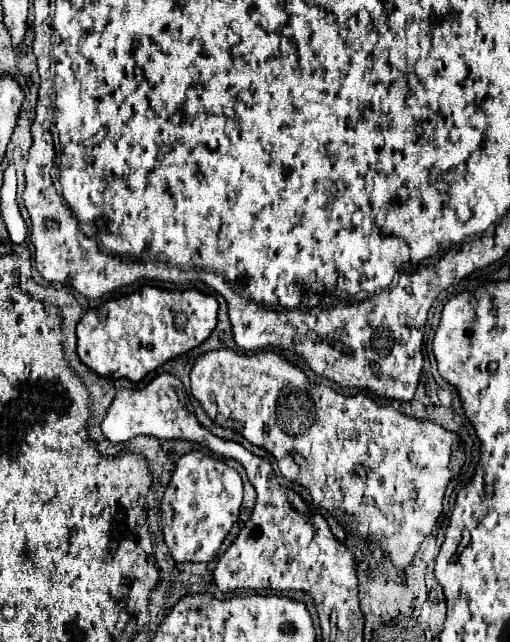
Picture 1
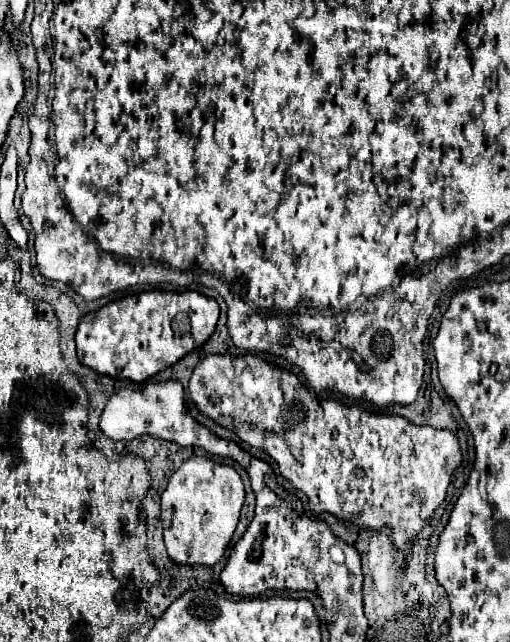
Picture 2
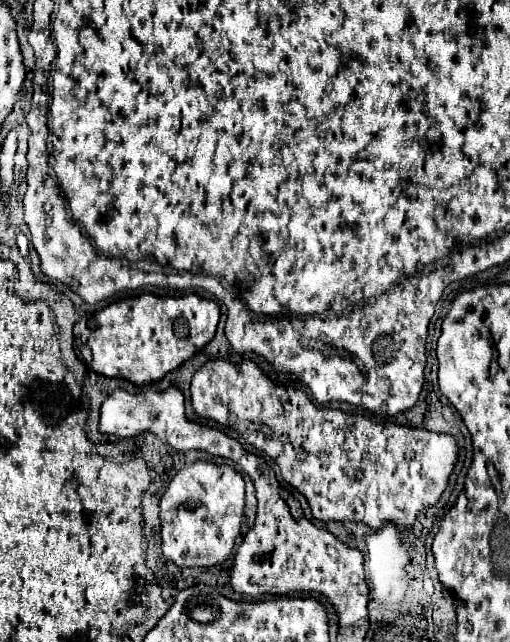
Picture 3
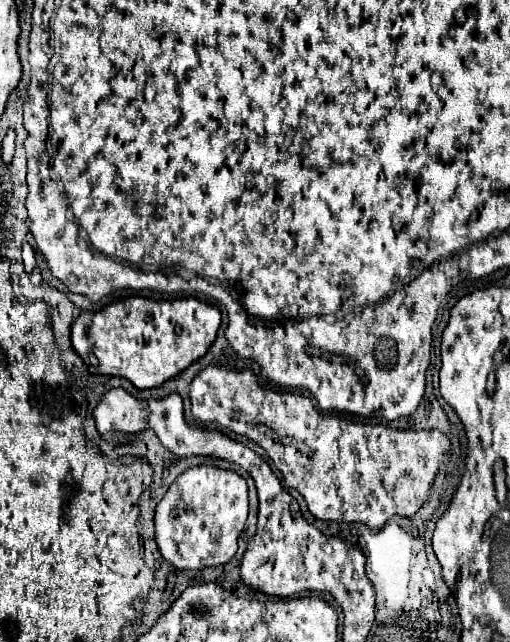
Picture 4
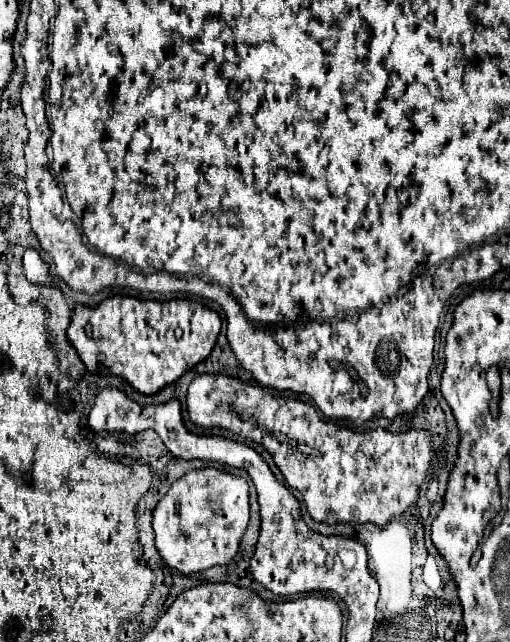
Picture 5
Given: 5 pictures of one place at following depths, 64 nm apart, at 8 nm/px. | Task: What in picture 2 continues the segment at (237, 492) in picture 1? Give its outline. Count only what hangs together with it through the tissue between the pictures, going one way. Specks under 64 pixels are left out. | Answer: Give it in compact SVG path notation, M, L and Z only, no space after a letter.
M190 456L184 460L162 494L160 518L164 520L164 542L168 556L176 564L214 566L224 556L224 550L236 530L242 502L242 478L232 466L212 462L204 456Z

